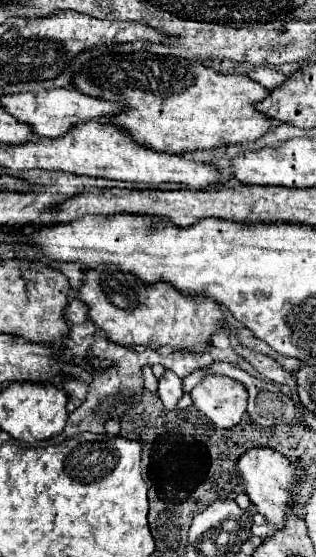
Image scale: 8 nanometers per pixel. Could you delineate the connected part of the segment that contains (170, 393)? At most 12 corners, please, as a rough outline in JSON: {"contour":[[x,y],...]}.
{"contour":[[166,371],[158,379],[158,395],[166,409],[182,397],[182,379]]}

